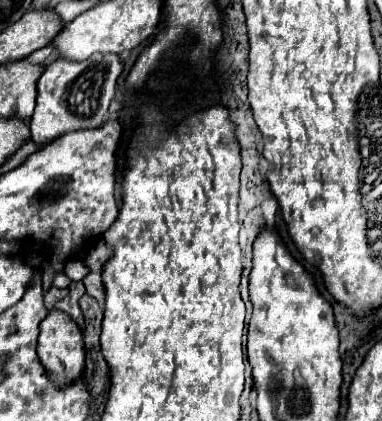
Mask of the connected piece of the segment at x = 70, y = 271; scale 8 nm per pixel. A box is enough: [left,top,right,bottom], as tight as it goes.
[65,260,89,282]

